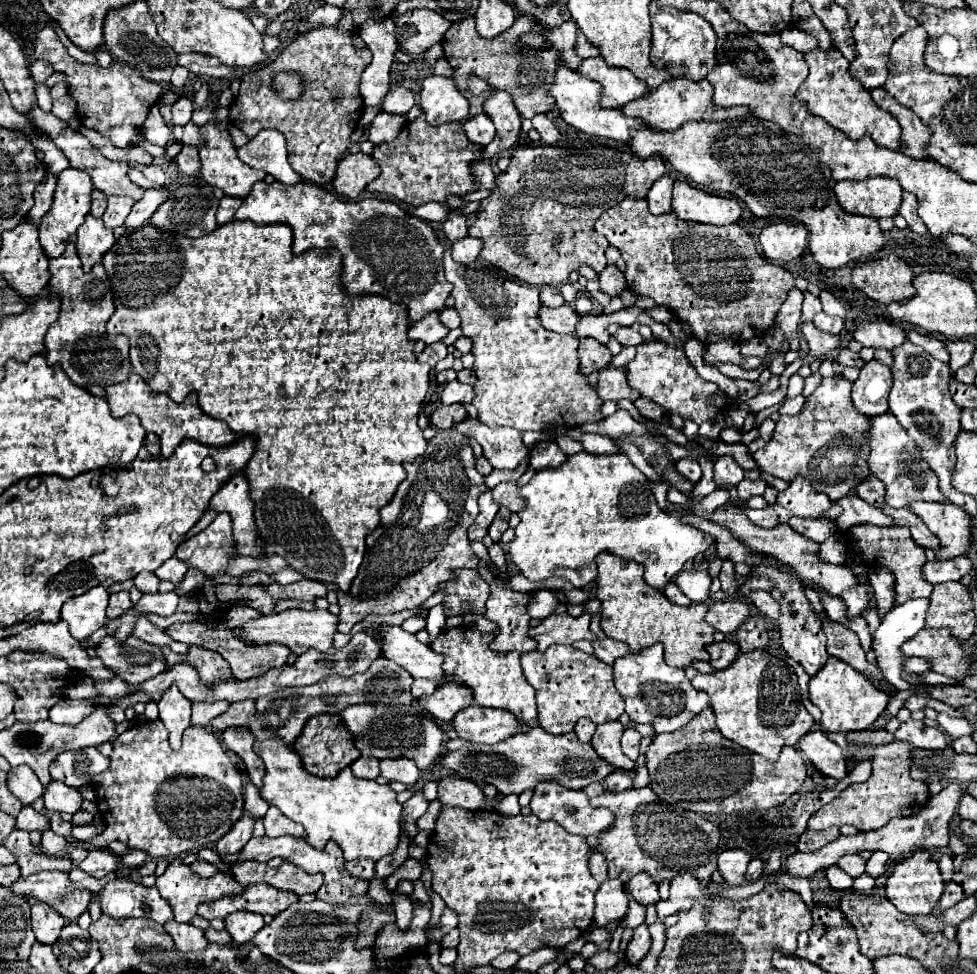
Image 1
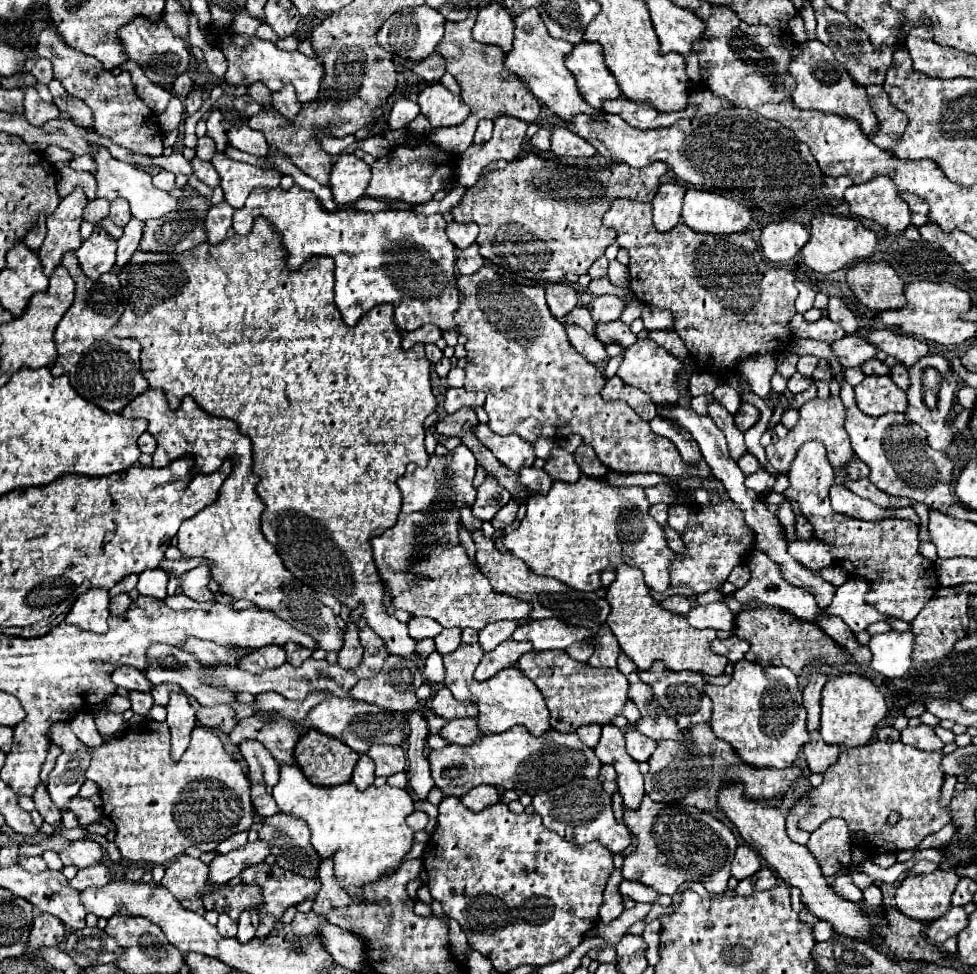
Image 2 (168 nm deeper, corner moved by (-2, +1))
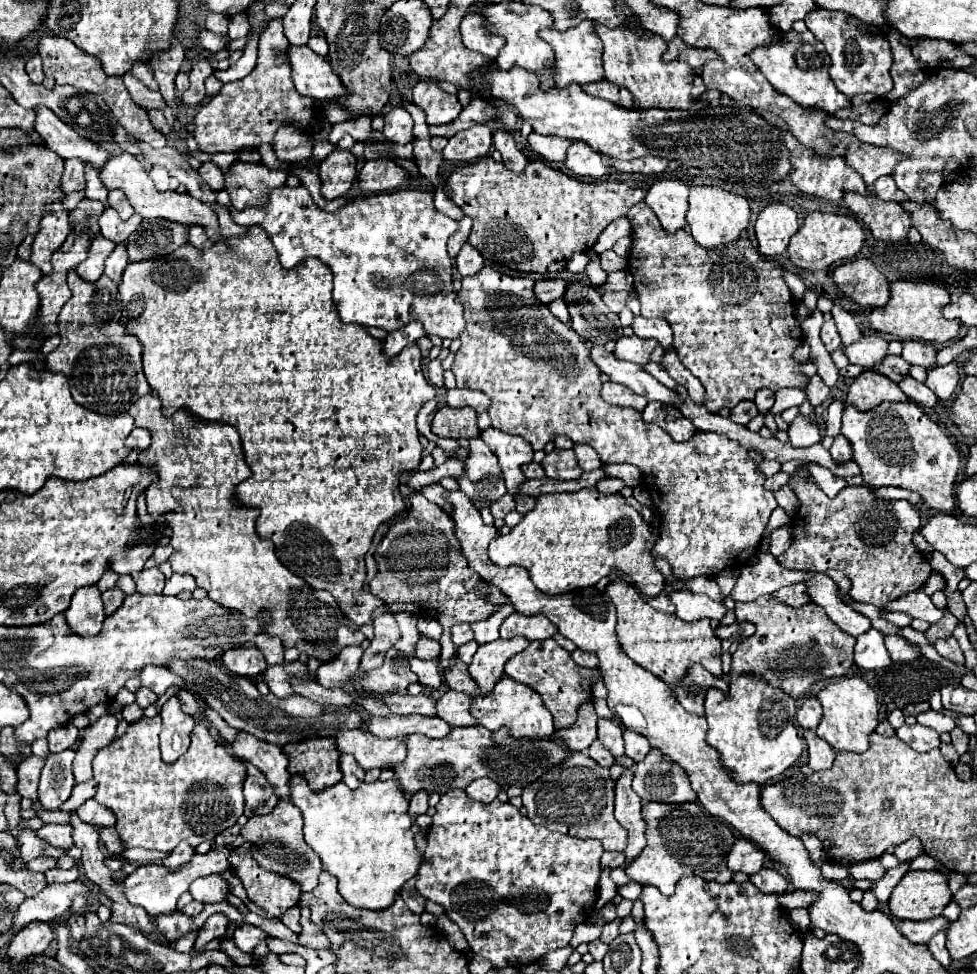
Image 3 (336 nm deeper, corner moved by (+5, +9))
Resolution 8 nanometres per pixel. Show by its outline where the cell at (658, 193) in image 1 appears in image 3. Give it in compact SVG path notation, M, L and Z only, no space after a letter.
M660 179L646 193L646 205L656 213L660 225L674 233L686 225L688 185L678 179Z

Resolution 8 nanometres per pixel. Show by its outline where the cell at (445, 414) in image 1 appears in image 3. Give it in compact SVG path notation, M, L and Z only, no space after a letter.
M442 407L434 413L432 433L436 433L438 437L452 439L474 439L480 435L480 429L476 425L476 411L470 407L464 409Z

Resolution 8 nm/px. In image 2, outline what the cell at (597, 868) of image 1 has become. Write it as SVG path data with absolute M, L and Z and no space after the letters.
M613 871L613 875L609 877L607 881L607 887L605 887L605 899L603 899L603 905L599 909L599 921L601 923L611 923L613 919L617 919L623 911L623 901L621 901L621 893L619 893L619 883L623 881L621 877L621 871Z

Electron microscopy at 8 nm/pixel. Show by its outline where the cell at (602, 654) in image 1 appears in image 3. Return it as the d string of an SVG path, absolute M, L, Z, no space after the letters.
M576 649L572 653L572 659L582 665L582 667L598 667L598 655L590 653L590 651L582 651L582 649Z

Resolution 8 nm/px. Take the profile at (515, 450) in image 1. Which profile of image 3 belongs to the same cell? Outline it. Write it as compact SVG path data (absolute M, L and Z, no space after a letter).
M488 427L480 433L480 439L492 449L492 453L498 457L506 487L510 495L516 495L516 487L526 481L524 473L520 471L520 465L532 461L532 447L526 443L526 439L518 435L506 435L496 431L494 427Z

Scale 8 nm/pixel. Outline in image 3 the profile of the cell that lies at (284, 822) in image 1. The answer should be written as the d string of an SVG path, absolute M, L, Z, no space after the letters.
M280 799L274 811L270 811L268 815L250 817L240 833L246 841L254 843L254 849L250 851L250 855L258 861L260 867L266 867L268 871L294 879L296 883L300 883L302 891L312 891L318 885L322 861L312 851L312 847L306 847L302 825L304 821L302 821L302 815L298 813L298 807L294 807L288 799Z

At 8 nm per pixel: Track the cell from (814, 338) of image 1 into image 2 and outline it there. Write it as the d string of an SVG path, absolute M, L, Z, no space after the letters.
M847 335L831 347L843 367L861 367L861 363L875 359L875 355L879 353L879 349L873 347L873 343L859 335Z

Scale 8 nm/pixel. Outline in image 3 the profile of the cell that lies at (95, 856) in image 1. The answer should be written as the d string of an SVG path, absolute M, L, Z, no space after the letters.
M58 823L58 825L44 825L42 829L36 831L38 837L42 837L44 841L48 841L52 847L68 851L74 841L72 841L72 827L66 823Z

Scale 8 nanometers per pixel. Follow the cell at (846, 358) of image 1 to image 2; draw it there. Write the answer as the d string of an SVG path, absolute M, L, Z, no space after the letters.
M871 359L871 361L865 363L861 369L863 369L865 375L889 375L889 371L891 371L891 367L885 365L885 363L879 361L879 359Z

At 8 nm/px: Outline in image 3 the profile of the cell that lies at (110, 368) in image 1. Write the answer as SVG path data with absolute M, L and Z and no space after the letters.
M68 271L68 287L72 291L72 297L58 315L60 345L46 357L46 367L52 373L64 373L68 377L74 401L84 405L86 409L92 409L102 415L124 413L128 411L130 403L150 393L150 385L142 371L142 345L136 337L126 335L124 327L120 325L122 301L118 295L118 285L112 279L106 279L106 275L102 275L94 283L86 283L78 277L76 271Z

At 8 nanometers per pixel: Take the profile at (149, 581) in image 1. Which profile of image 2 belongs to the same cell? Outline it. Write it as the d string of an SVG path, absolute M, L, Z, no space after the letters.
M149 569L139 575L137 589L141 595L149 595L155 599L165 599L167 597L167 573L161 569Z

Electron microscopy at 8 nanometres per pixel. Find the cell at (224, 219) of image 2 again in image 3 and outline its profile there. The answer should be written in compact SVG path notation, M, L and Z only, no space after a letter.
M192 225L190 227L190 239L188 239L194 247L210 247L214 241L206 235L206 229L202 225Z

